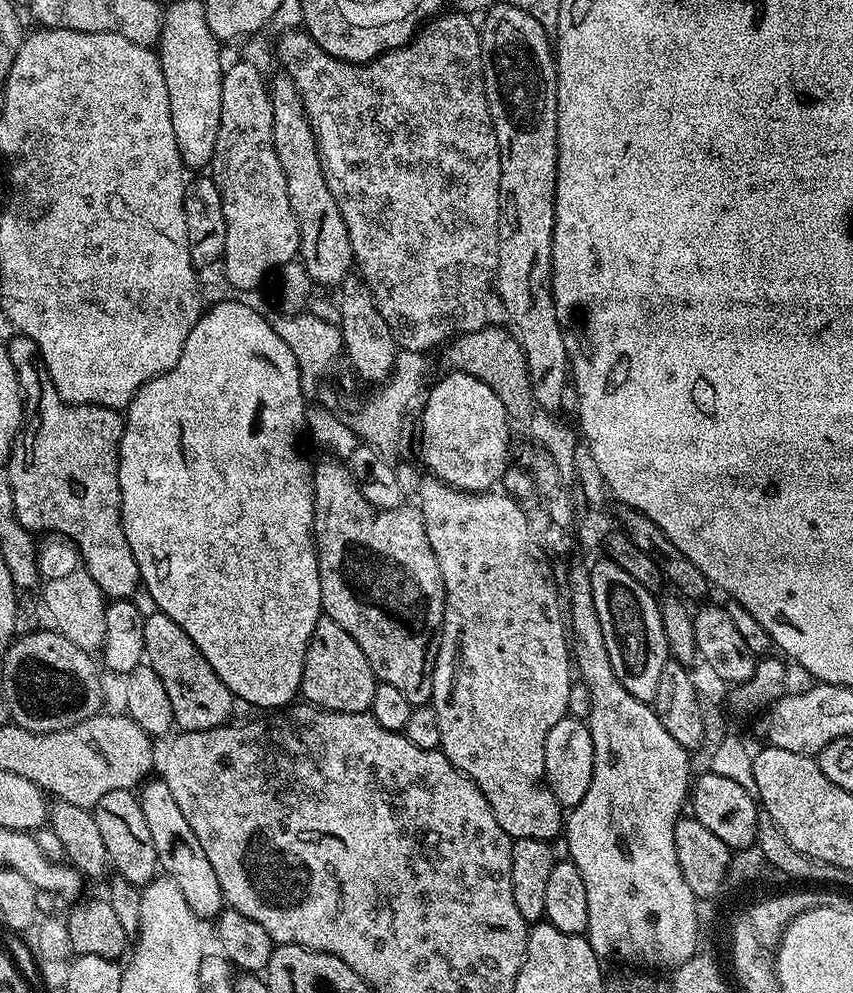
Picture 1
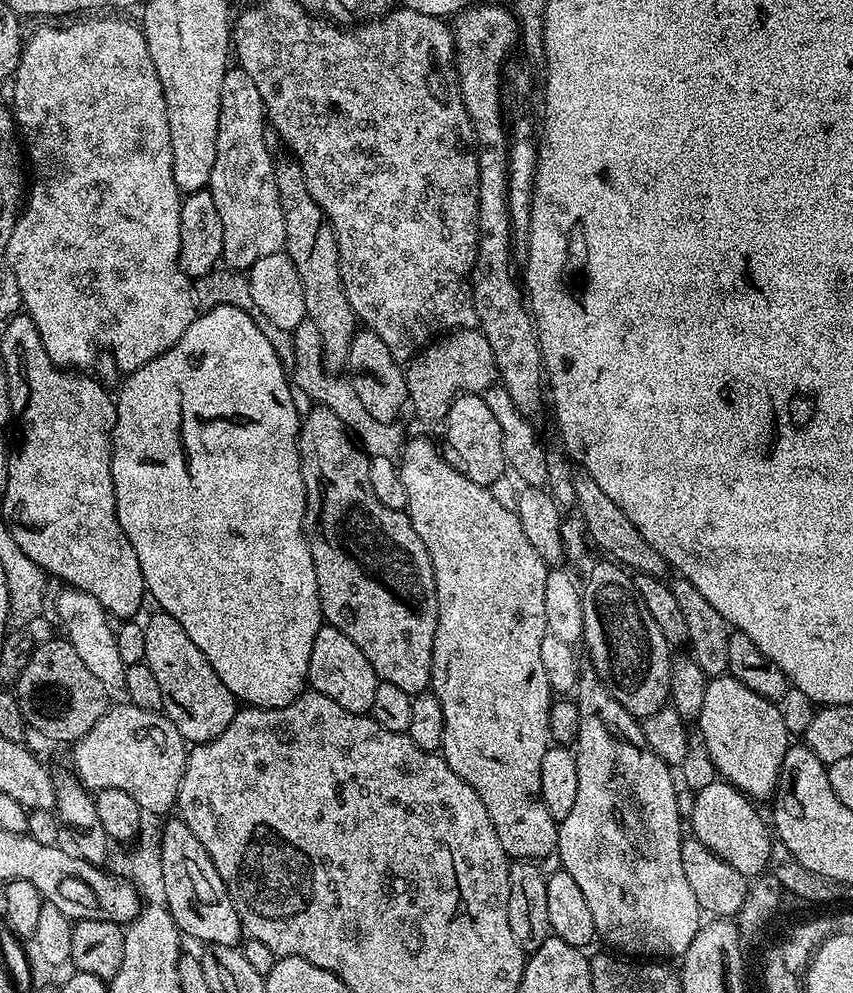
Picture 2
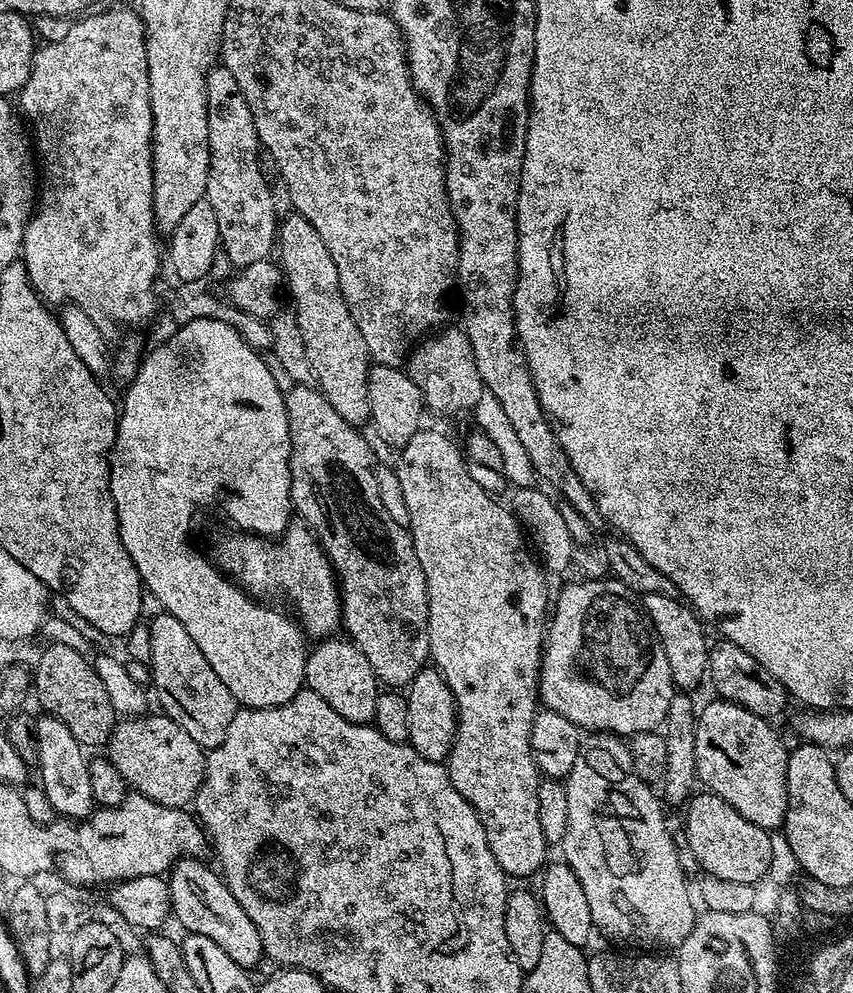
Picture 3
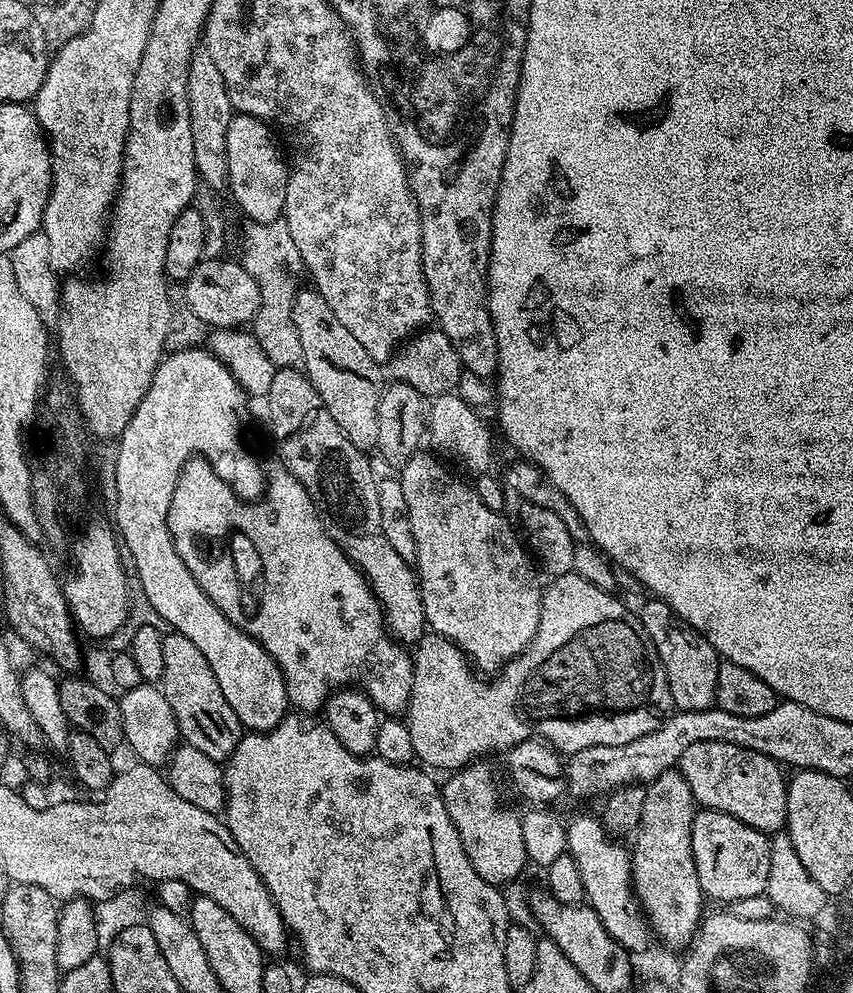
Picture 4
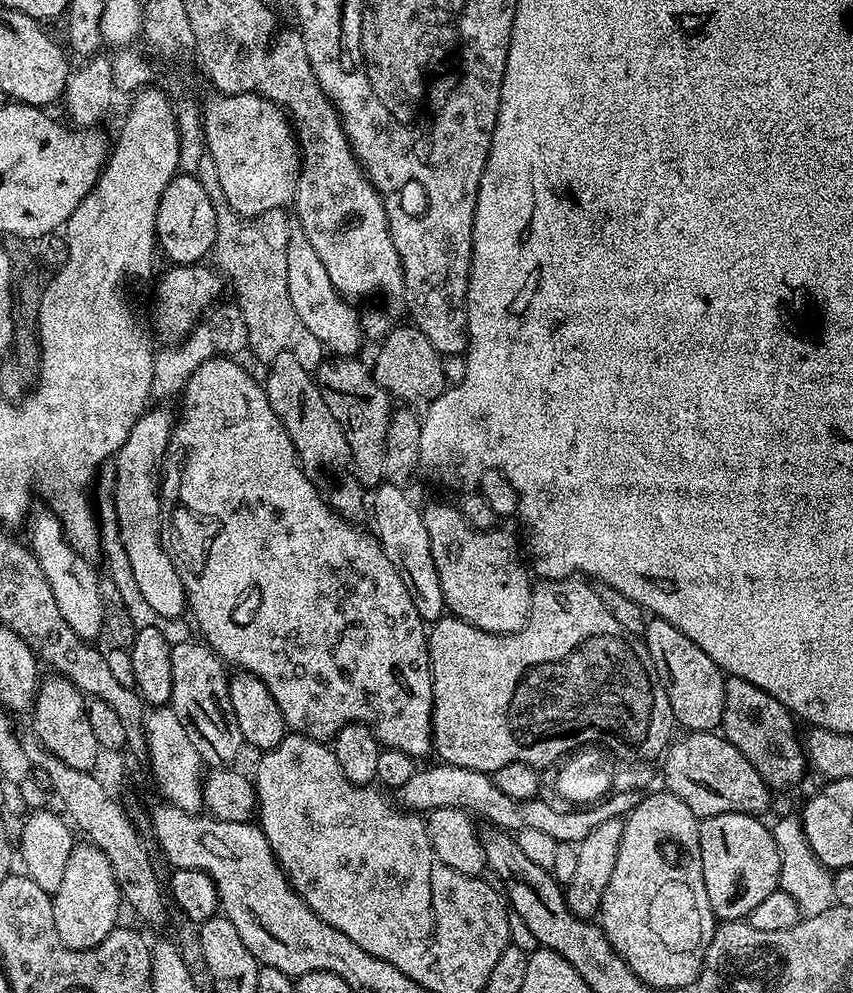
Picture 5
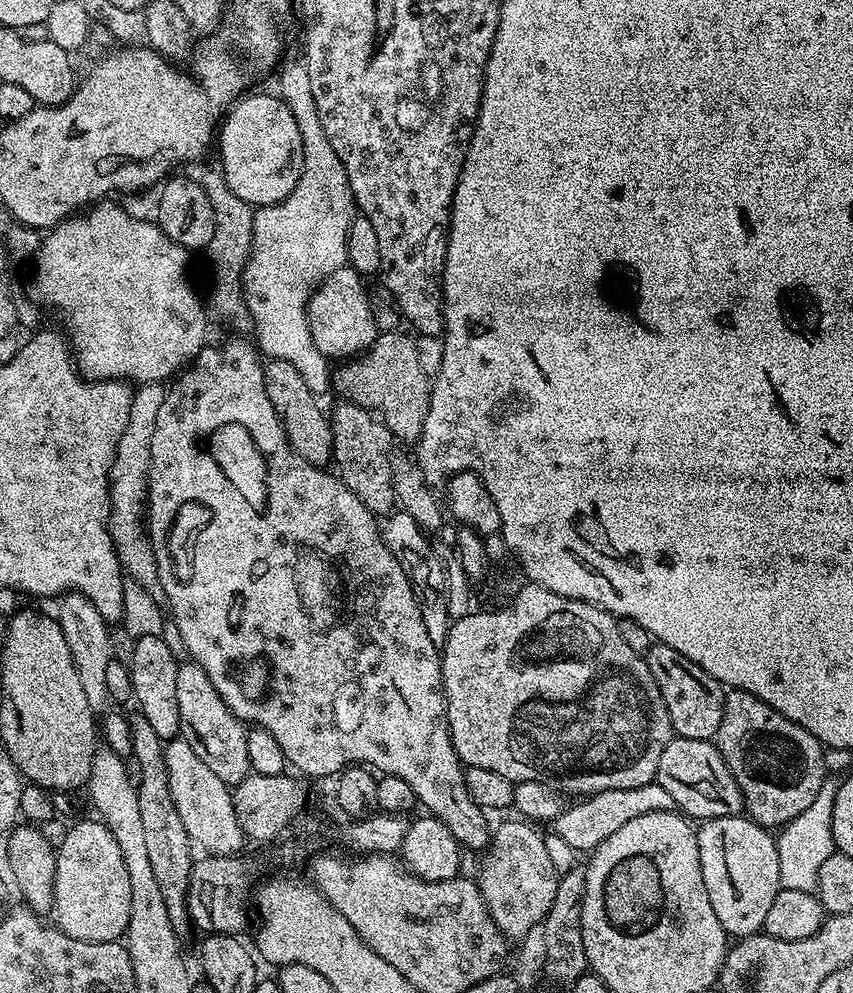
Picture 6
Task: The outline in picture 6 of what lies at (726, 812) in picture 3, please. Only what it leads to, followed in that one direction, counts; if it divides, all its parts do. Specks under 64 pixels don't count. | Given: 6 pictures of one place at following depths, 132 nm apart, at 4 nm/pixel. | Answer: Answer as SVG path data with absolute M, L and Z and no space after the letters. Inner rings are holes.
M741 814L703 821L696 828L696 841L702 882L706 882L706 894L710 894L710 906L714 906L718 922L732 938L757 935L781 890L776 836Z

